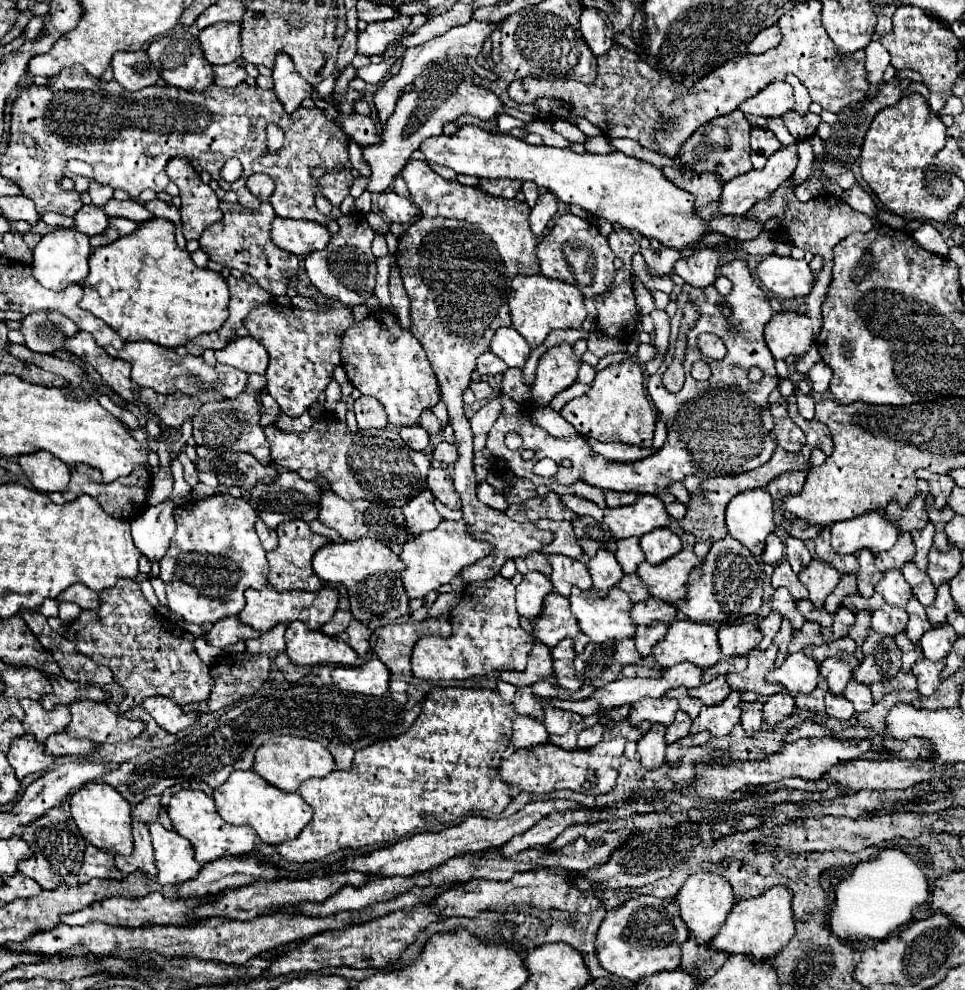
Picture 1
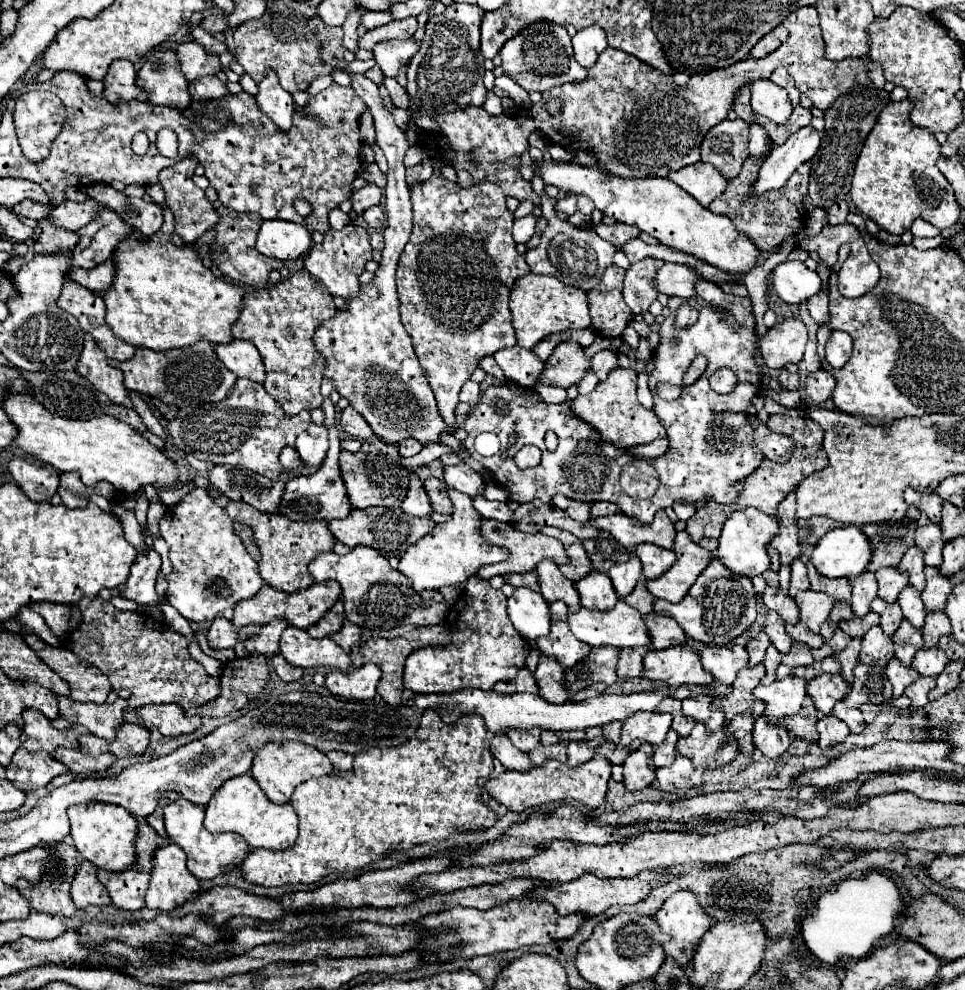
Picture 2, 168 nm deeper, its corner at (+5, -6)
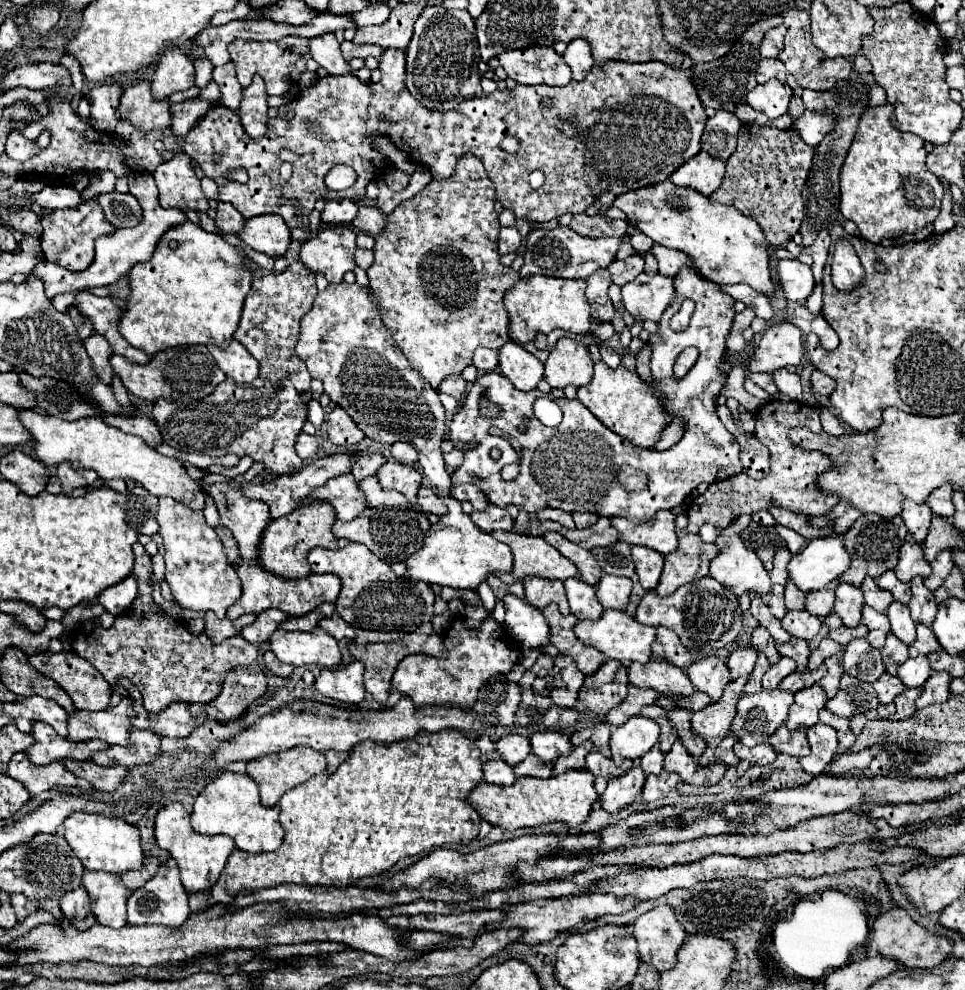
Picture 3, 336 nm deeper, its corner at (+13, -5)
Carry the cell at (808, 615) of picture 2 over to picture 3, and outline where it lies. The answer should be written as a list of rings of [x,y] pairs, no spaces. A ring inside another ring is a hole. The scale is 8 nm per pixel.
[[[793,610],[793,612],[787,612],[785,618],[781,620],[783,628],[795,636],[795,638],[801,638],[801,640],[813,640],[821,628],[821,620],[819,618],[813,618],[807,610]]]

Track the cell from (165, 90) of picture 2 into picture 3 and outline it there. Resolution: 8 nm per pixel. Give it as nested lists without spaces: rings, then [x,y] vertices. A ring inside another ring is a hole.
[[[139,82],[125,88],[117,108],[117,118],[131,122],[141,134],[149,134],[151,130],[165,130],[171,122],[167,100],[153,102],[149,86],[151,82]]]

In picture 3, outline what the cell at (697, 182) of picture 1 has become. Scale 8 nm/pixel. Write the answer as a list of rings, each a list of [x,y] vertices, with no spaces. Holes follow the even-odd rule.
[[[701,150],[697,156],[687,160],[681,168],[677,168],[673,176],[669,176],[669,180],[679,186],[691,186],[703,192],[705,196],[709,196],[719,188],[723,176],[725,176],[725,162]]]

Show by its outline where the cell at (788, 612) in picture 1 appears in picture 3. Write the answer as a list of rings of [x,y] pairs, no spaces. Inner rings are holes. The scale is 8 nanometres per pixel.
[[[759,626],[751,632],[749,646],[755,648],[757,652],[765,654],[767,660],[769,660],[769,664],[777,664],[779,654],[777,654],[777,648],[775,648],[775,642],[773,642],[773,638],[769,638],[769,634],[765,634],[765,630],[761,630]]]

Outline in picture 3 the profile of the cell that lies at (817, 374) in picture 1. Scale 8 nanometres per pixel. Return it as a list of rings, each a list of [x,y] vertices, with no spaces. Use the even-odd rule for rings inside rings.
[[[813,370],[811,374],[811,388],[813,388],[813,394],[823,394],[823,396],[829,396],[833,390],[835,390],[837,382],[833,378],[829,378],[827,374],[823,374],[821,370]]]

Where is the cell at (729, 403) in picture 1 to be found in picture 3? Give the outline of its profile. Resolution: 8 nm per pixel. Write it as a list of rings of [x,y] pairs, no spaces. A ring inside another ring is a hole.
[[[683,266],[677,272],[677,276],[673,278],[673,288],[675,298],[659,320],[659,332],[651,334],[649,338],[649,346],[653,348],[651,372],[655,378],[655,384],[649,386],[655,392],[665,394],[663,404],[673,418],[687,420],[687,430],[673,448],[663,452],[653,448],[639,448],[617,436],[607,426],[603,426],[585,406],[581,406],[579,400],[569,398],[557,400],[557,404],[563,410],[561,424],[557,428],[547,428],[533,414],[533,402],[537,396],[541,396],[539,390],[519,392],[503,374],[491,372],[483,374],[473,382],[467,398],[463,400],[461,410],[451,420],[449,442],[465,452],[463,464],[451,476],[451,486],[471,482],[479,486],[489,500],[503,500],[503,508],[513,504],[527,514],[537,514],[539,510],[549,506],[571,514],[591,512],[597,516],[611,518],[623,516],[629,518],[631,522],[643,524],[649,522],[659,510],[673,510],[675,506],[679,506],[685,500],[685,496],[689,496],[701,482],[719,482],[743,472],[737,440],[715,414],[717,394],[723,388],[723,382],[727,380],[727,376],[721,374],[717,366],[727,348],[725,338],[733,324],[735,300],[729,294],[721,292],[717,284],[701,278],[701,274],[693,270],[693,266]],[[685,298],[691,298],[695,302],[691,324],[685,332],[673,332],[669,328],[669,320],[675,312],[679,312],[681,302]],[[687,346],[695,346],[699,350],[699,362],[693,366],[693,370],[689,370],[689,374],[683,380],[677,380],[673,378],[673,364],[675,358]],[[483,392],[489,402],[501,408],[501,414],[497,418],[487,418],[479,414],[479,400]],[[519,424],[527,426],[525,434],[519,432]],[[491,426],[505,430],[505,434],[489,436],[487,430]],[[509,436],[523,446],[523,456],[519,460],[521,472],[513,482],[505,482],[501,478],[501,468],[505,464],[517,462],[519,458],[513,446],[509,444]],[[473,438],[481,440],[481,444],[475,450],[465,450],[465,442]],[[491,448],[501,448],[503,452],[503,456],[497,462],[489,456]],[[625,464],[637,466],[641,468],[641,472],[647,474],[645,488],[637,492],[629,492],[625,488],[621,490],[617,478],[613,478],[609,482],[609,488],[605,490],[605,466]]]

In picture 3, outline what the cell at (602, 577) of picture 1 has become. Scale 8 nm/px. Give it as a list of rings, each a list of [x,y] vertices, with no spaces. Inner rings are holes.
[[[567,578],[563,584],[565,584],[565,590],[567,590],[571,612],[579,620],[585,620],[585,618],[597,620],[597,618],[601,618],[603,608],[597,602],[593,586],[583,582],[581,578]]]

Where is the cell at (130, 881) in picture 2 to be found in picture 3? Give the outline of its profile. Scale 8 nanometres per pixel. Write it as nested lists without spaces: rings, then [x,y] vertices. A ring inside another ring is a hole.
[[[87,870],[83,874],[83,886],[91,898],[91,912],[99,924],[109,928],[123,928],[127,924],[125,902],[131,892],[121,886],[117,874]]]

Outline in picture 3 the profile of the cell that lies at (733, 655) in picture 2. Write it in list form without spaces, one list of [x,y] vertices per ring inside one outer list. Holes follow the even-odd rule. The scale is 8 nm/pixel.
[[[715,656],[693,662],[693,666],[689,666],[687,670],[687,676],[695,690],[705,692],[711,702],[717,702],[721,698],[725,684],[731,680],[727,664]]]

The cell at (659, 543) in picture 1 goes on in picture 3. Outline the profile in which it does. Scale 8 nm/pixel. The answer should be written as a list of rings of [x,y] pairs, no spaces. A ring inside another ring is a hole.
[[[631,546],[631,554],[633,554],[633,562],[635,562],[635,570],[639,574],[641,586],[647,592],[655,590],[659,584],[661,570],[663,570],[663,556],[645,546]]]

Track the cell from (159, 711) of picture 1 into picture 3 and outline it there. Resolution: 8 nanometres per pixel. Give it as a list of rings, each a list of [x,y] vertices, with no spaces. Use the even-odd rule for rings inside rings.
[[[135,702],[135,706],[137,706],[137,716],[131,720],[133,726],[151,730],[151,732],[155,732],[159,736],[167,736],[167,738],[185,738],[199,724],[203,724],[205,718],[207,718],[205,714],[197,716],[197,718],[191,716],[187,702],[175,702],[175,704],[171,704],[169,708],[165,708],[157,716],[149,714],[147,710],[143,710],[141,702]]]

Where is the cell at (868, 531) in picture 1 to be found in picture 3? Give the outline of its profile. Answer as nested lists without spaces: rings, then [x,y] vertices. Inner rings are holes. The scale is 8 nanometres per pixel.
[[[841,536],[815,538],[803,552],[795,554],[789,564],[789,580],[805,594],[823,590],[831,580],[839,578],[849,568],[849,554],[843,550]]]

